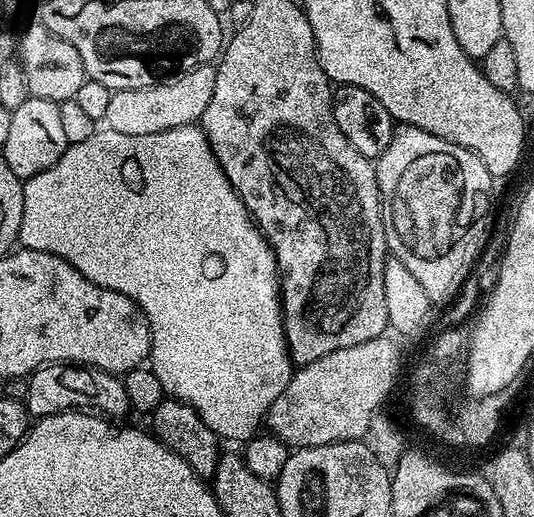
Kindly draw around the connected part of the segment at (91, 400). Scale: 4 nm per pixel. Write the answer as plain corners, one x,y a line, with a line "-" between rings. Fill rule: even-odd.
48,363
27,376
28,392
23,402
32,417
56,415
60,411
87,411
104,417
129,414
130,408
123,378
109,371
97,371
95,367

